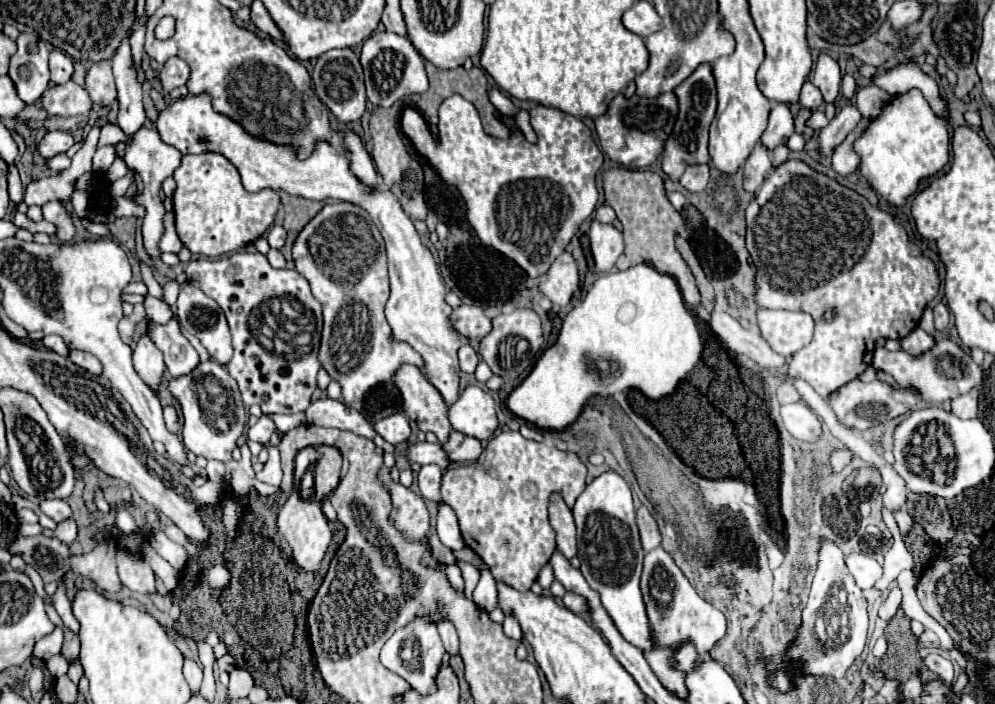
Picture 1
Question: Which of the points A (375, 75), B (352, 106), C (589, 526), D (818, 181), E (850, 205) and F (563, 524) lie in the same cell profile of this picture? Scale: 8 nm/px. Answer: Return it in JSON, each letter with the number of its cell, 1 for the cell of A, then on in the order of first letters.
{"A":1,"B":2,"C":3,"D":4,"E":4,"F":5}

